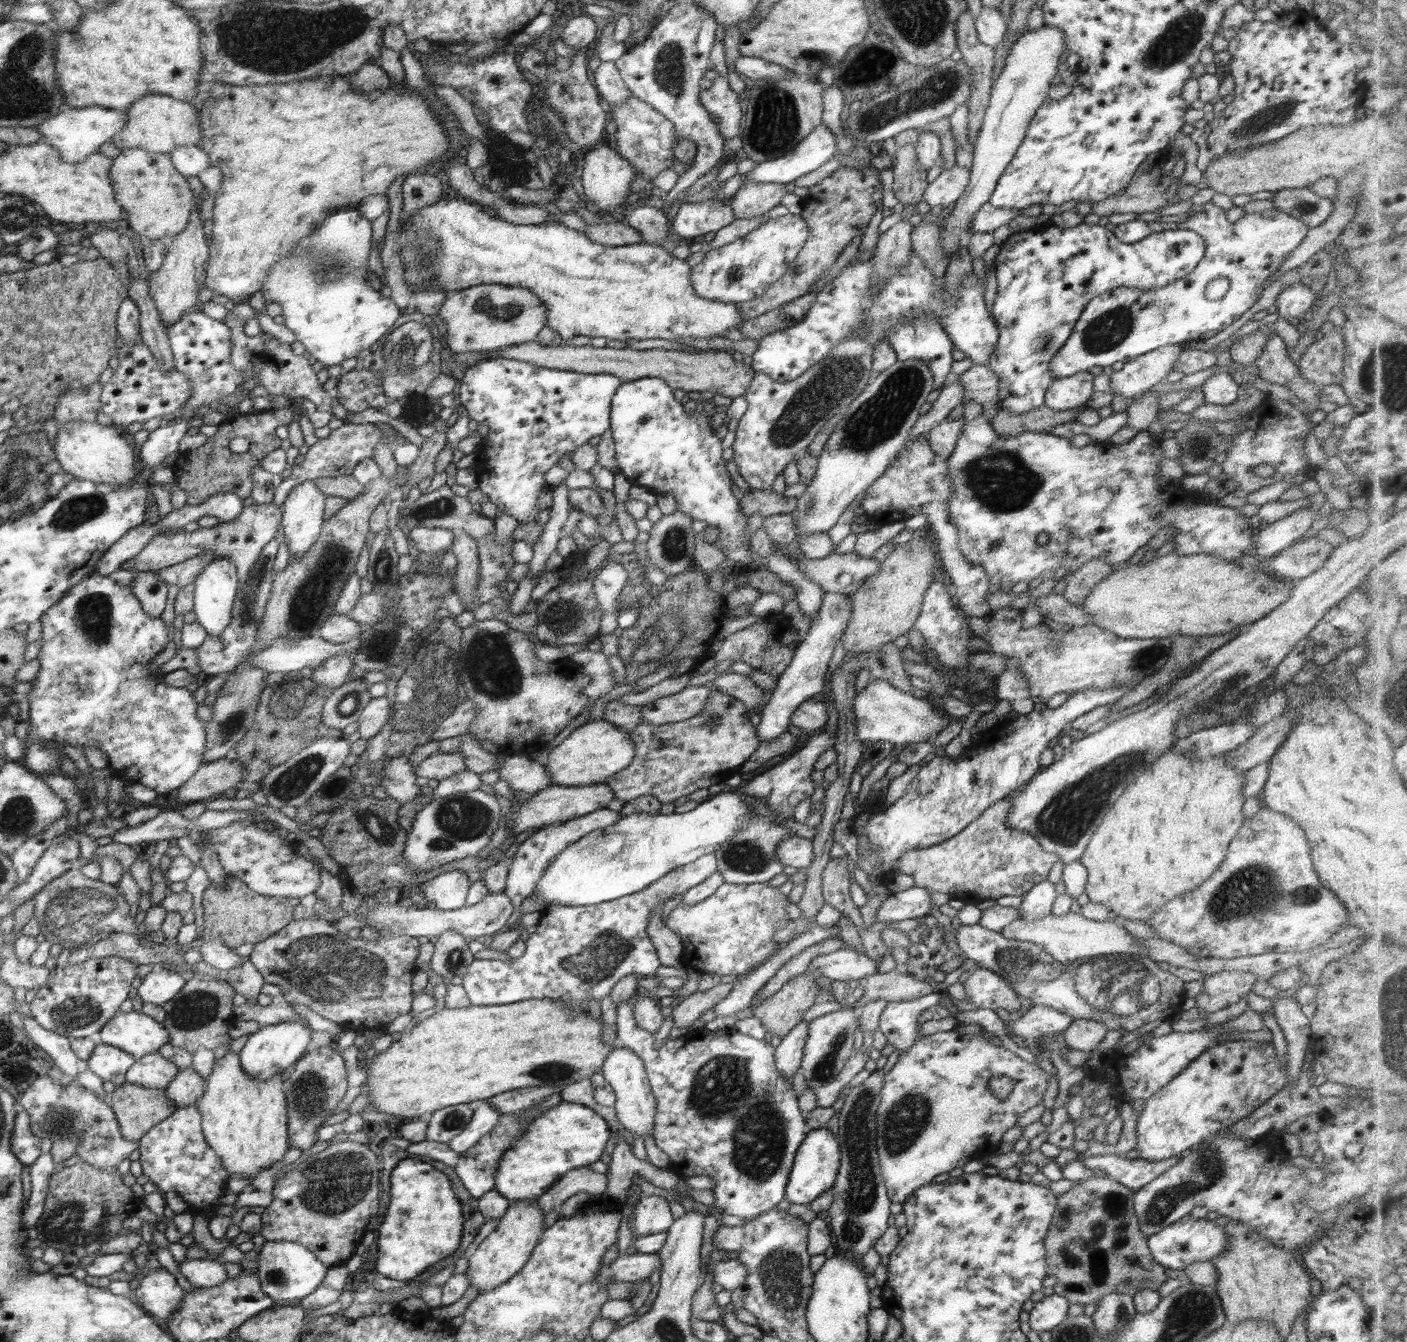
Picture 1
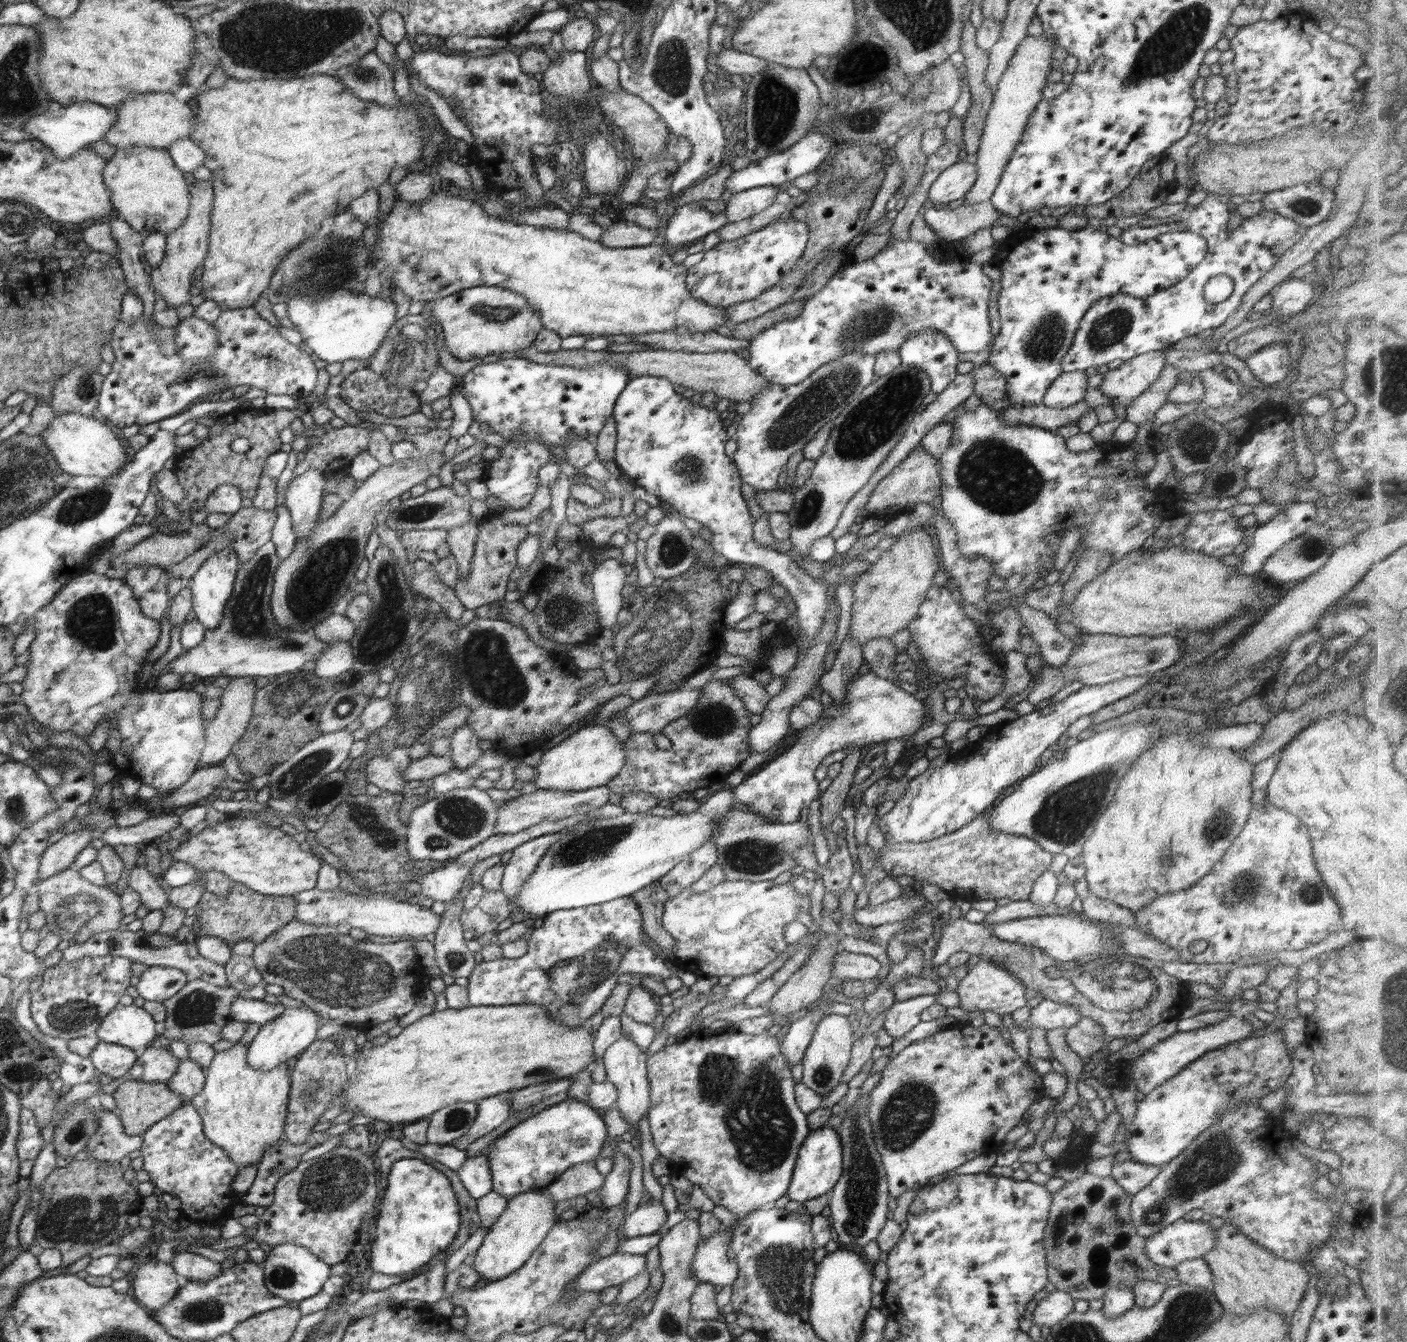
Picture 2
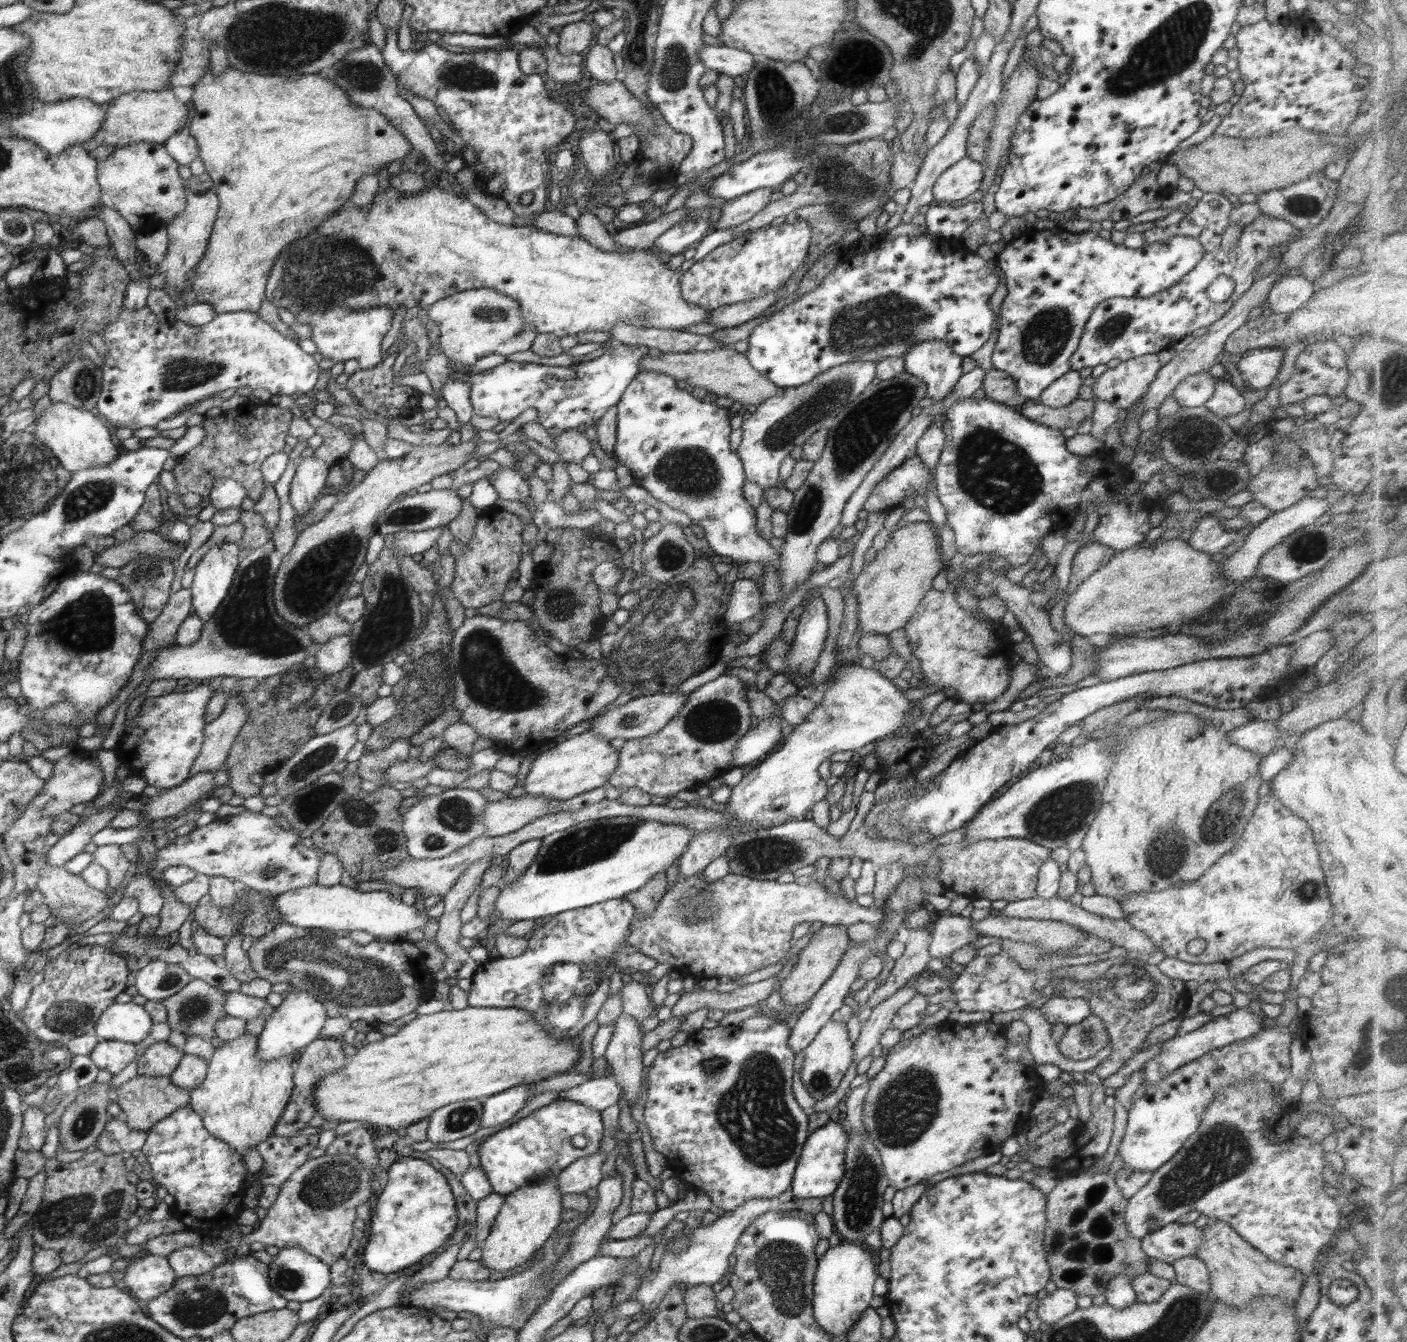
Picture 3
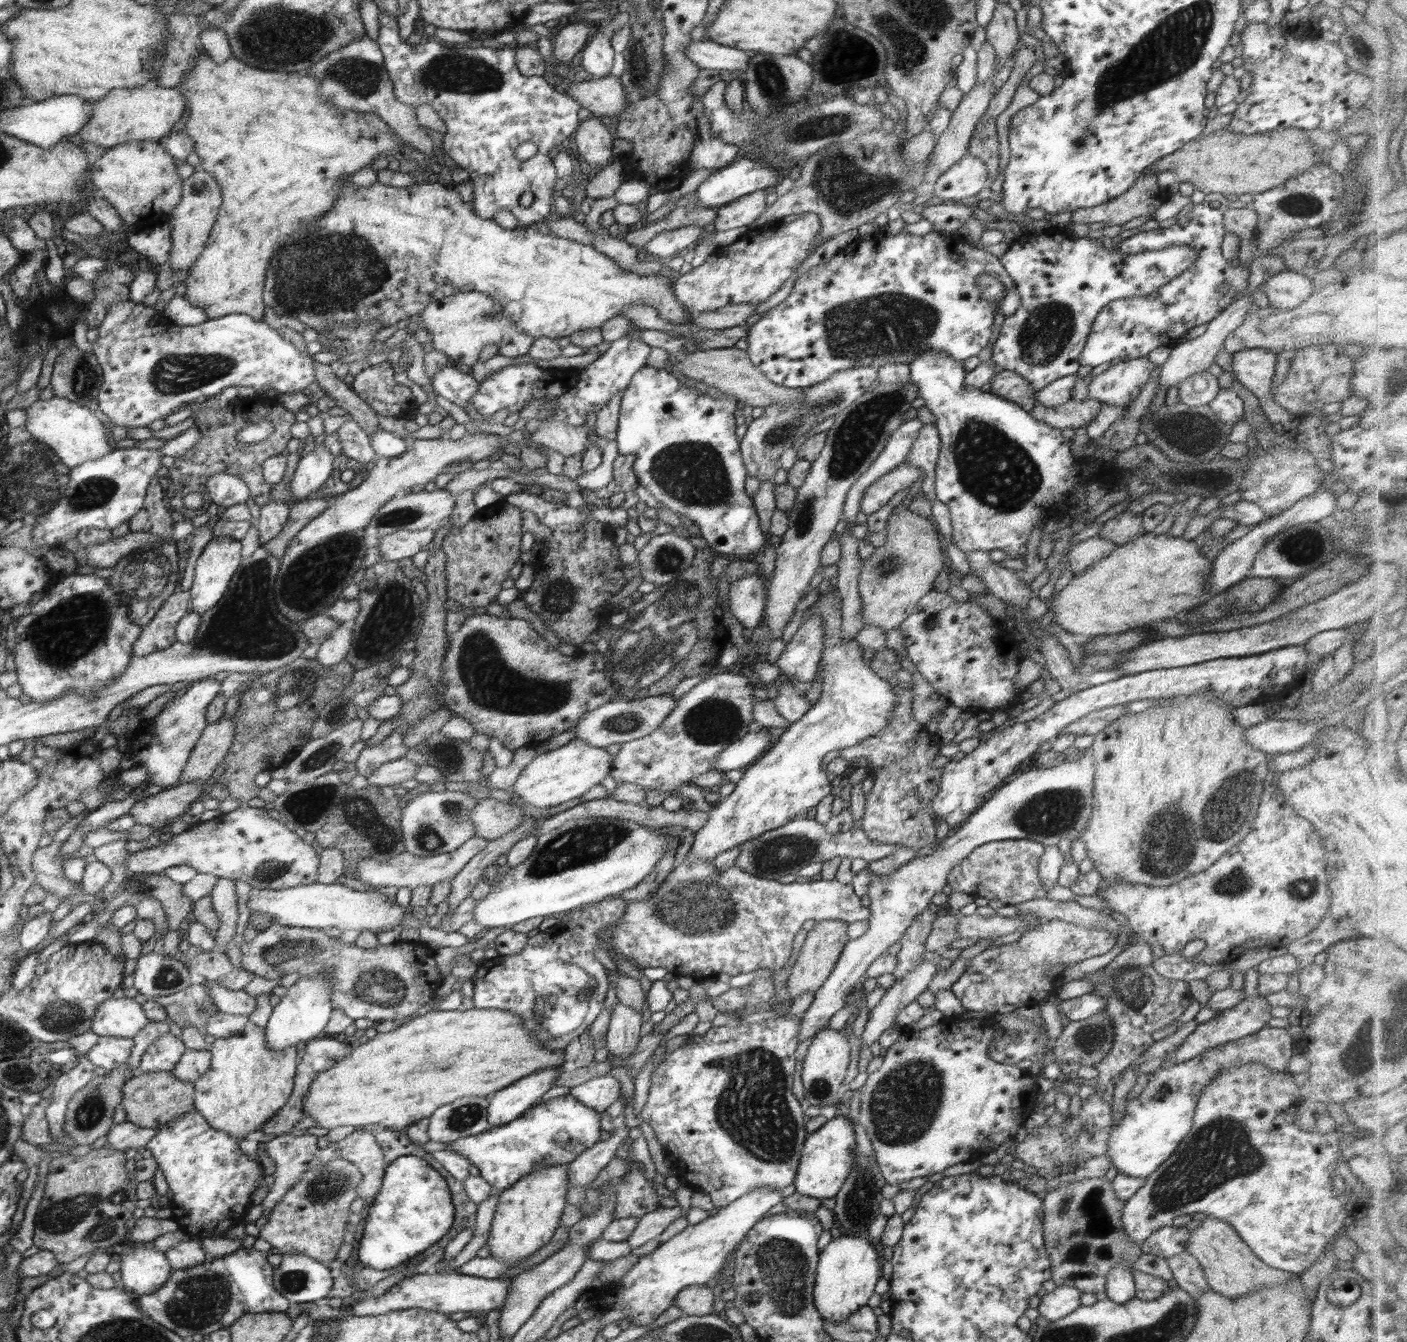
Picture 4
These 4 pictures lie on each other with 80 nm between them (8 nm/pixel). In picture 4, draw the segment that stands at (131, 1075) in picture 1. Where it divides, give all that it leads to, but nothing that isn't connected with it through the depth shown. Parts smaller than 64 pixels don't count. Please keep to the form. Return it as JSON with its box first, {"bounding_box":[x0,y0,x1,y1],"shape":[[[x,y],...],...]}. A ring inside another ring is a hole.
{"bounding_box":[139,1033,185,1073],"shape":[[[172,1033],[157,1038],[139,1062],[141,1073],[171,1072],[185,1054],[185,1044]]]}

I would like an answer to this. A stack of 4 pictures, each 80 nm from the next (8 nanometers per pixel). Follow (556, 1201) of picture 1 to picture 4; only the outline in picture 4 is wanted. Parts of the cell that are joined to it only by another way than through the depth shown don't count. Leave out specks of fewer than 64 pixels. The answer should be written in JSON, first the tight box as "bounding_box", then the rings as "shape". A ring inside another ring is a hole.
{"bounding_box":[568,1113,628,1190],"shape":[[[622,1113],[612,1120],[616,1130],[611,1133],[611,1137],[605,1141],[597,1142],[592,1148],[585,1150],[571,1163],[568,1163],[569,1184],[585,1187],[589,1190],[593,1179],[616,1156],[620,1142],[628,1136],[628,1127],[624,1121],[624,1113]]]}

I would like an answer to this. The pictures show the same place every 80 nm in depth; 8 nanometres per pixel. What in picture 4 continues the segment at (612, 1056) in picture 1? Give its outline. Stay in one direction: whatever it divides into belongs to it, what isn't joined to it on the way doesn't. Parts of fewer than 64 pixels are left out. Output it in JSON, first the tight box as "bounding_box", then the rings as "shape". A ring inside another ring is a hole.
{"bounding_box":[606,1003,646,1058],"shape":[[[622,1003],[614,1006],[606,1035],[606,1048],[616,1058],[628,1058],[639,1045],[640,1027],[646,1015],[626,1007]]]}

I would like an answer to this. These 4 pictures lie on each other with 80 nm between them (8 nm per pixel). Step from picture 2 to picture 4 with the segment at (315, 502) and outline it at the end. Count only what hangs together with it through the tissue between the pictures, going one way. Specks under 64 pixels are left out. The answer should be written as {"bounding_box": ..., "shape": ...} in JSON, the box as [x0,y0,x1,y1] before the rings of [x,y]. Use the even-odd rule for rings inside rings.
{"bounding_box":[292,443,334,503],"shape":[[[321,443],[299,460],[292,478],[292,497],[295,503],[304,501],[312,492],[320,491],[320,487],[332,474],[334,458],[325,444]]]}

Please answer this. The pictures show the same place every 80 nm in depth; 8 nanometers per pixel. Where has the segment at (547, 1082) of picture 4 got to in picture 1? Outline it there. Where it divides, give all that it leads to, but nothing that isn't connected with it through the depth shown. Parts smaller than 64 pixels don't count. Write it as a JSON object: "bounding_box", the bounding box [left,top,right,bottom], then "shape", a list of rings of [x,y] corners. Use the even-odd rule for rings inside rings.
{"bounding_box":[447,1101,500,1154],"shape":[[[486,1101],[478,1102],[478,1107],[473,1112],[468,1126],[460,1134],[451,1138],[447,1145],[458,1154],[466,1152],[468,1148],[475,1145],[477,1140],[480,1140],[481,1136],[494,1128],[500,1115]]]}

